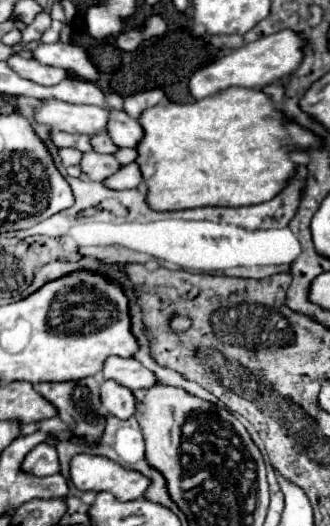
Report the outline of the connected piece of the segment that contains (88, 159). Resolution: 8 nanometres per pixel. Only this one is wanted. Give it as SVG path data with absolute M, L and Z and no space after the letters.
M87 152L83 154L81 160L81 170L89 176L89 180L103 182L111 174L115 174L121 168L119 160L111 154L97 154L97 152Z

